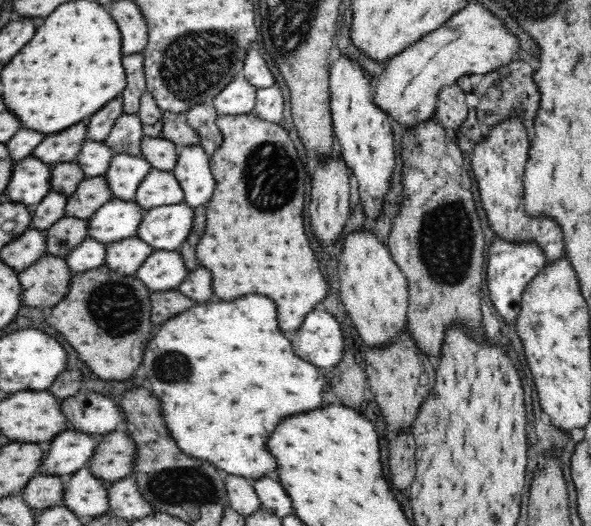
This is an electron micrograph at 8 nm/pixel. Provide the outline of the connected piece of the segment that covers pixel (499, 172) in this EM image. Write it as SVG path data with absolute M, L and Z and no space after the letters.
M509 117L507 120L492 126L489 135L473 149L471 170L477 180L479 198L487 214L489 225L506 241L515 243L537 243L543 253L545 262L552 263L561 258L565 252L563 232L559 224L551 217L527 216L524 210L524 170L528 157L530 131L519 117Z

